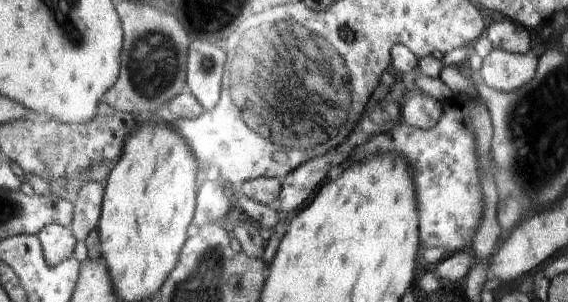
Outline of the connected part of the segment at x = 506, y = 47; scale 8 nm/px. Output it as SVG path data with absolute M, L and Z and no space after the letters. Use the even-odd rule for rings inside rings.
M507 19L501 23L491 23L484 35L493 44L494 49L503 49L507 53L523 55L529 53L531 47L528 31Z

